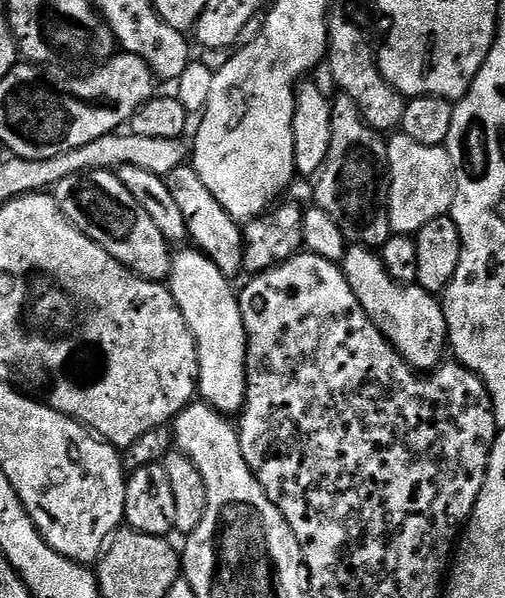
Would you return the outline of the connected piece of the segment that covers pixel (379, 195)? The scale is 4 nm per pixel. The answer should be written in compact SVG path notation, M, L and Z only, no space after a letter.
M344 95L333 98L332 101L332 147L328 147L328 159L324 167L318 170L314 185L314 197L317 208L328 211L336 227L346 236L350 245L363 245L366 249L381 250L384 243L392 236L388 203L390 202L390 164L386 141L379 130L368 125L362 113Z

